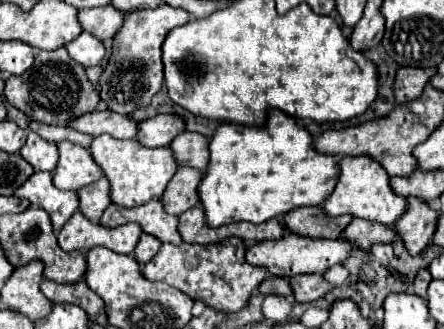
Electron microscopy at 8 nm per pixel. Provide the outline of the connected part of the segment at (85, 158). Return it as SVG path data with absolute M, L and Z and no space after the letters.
M58 142L58 166L54 170L54 186L60 190L76 190L102 178L90 152L74 142Z

